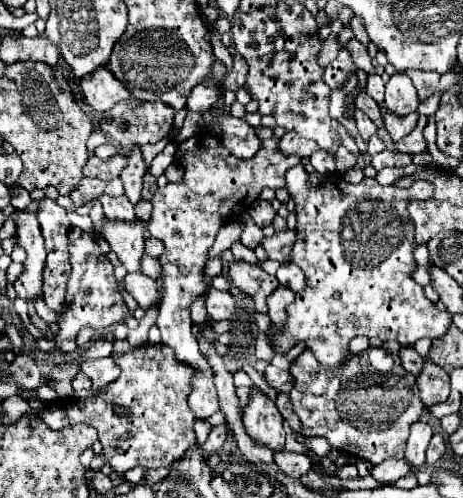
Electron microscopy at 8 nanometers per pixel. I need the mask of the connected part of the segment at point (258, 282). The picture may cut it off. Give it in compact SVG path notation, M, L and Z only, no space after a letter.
M239 260L239 262L229 264L229 278L239 290L243 290L245 294L249 294L255 300L257 312L267 314L267 296L271 292L275 292L275 288L279 286L275 276L269 276L259 266L251 266L251 264Z

